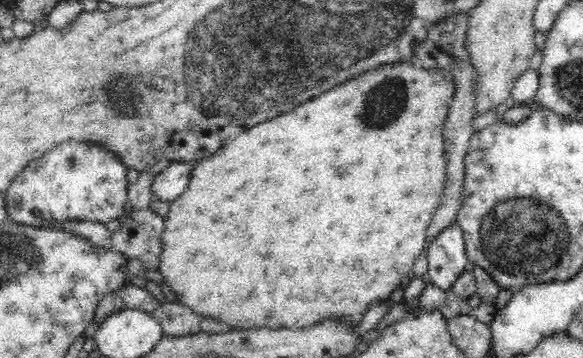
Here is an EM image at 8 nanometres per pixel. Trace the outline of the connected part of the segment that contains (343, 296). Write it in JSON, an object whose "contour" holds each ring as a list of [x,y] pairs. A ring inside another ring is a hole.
{"contour":[[[394,62],[388,63],[386,66],[380,66],[380,68],[374,68],[372,72],[364,72],[364,76],[356,76],[340,86],[336,86],[334,90],[330,92],[324,92],[320,94],[318,98],[314,100],[308,100],[304,104],[300,104],[300,108],[284,114],[284,116],[278,116],[276,120],[268,120],[264,124],[258,124],[254,128],[250,128],[248,132],[242,132],[234,138],[228,138],[226,144],[221,146],[216,152],[213,152],[210,156],[204,157],[200,161],[196,162],[195,168],[190,174],[190,180],[188,180],[188,188],[176,199],[173,200],[169,206],[169,213],[165,216],[165,229],[161,236],[161,253],[159,258],[159,265],[157,270],[165,278],[164,282],[170,286],[179,300],[184,306],[191,308],[200,317],[206,316],[206,318],[216,318],[218,322],[222,322],[225,326],[232,326],[230,329],[242,329],[250,330],[252,328],[306,328],[326,318],[338,318],[343,320],[345,324],[349,326],[356,326],[364,314],[368,312],[368,306],[376,300],[386,300],[392,296],[392,292],[398,288],[400,282],[408,276],[408,272],[412,270],[412,264],[416,262],[416,258],[422,254],[422,249],[425,246],[425,236],[432,220],[432,214],[436,212],[438,204],[440,204],[440,196],[444,192],[444,180],[446,180],[446,160],[444,160],[444,136],[442,136],[442,130],[444,130],[444,122],[452,102],[452,97],[455,93],[455,86],[453,86],[453,78],[449,75],[449,72],[440,72],[439,70],[426,70],[425,68],[416,66],[412,62]]]}

